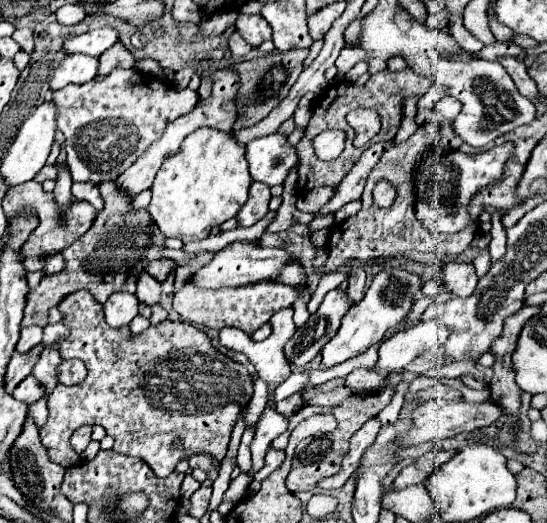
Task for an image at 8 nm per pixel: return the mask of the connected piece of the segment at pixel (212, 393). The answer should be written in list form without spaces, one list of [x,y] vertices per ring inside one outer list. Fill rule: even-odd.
[[[74,292],[72,296],[68,296],[68,300],[60,302],[58,306],[60,312],[64,312],[64,324],[68,324],[72,328],[72,334],[68,336],[68,340],[62,340],[60,342],[60,356],[66,360],[66,358],[78,358],[84,362],[86,370],[88,370],[88,376],[80,382],[80,384],[74,384],[74,386],[56,386],[50,394],[48,394],[48,418],[46,418],[46,426],[40,428],[40,440],[46,448],[46,454],[48,458],[54,462],[54,464],[60,464],[62,468],[70,468],[74,462],[76,462],[76,452],[72,450],[70,446],[70,436],[76,428],[80,428],[82,424],[100,424],[108,436],[114,438],[114,450],[120,452],[120,454],[128,454],[128,456],[136,456],[136,458],[142,458],[152,470],[156,476],[160,478],[166,478],[168,474],[174,472],[176,464],[182,460],[182,458],[190,458],[194,454],[210,454],[216,462],[220,462],[226,454],[226,448],[228,448],[228,442],[230,442],[230,434],[232,434],[232,424],[236,422],[236,416],[238,412],[248,404],[248,400],[252,398],[252,380],[248,376],[248,370],[244,364],[238,364],[234,360],[230,360],[228,356],[224,356],[222,352],[218,352],[212,344],[210,344],[210,338],[198,330],[196,326],[188,324],[188,322],[172,322],[172,320],[166,320],[164,324],[158,324],[158,326],[152,326],[148,330],[144,330],[142,334],[138,336],[132,336],[128,332],[128,326],[124,328],[112,328],[106,324],[104,320],[103,308],[100,304],[96,304],[96,300],[92,300],[92,296],[88,296],[88,292]],[[180,440],[180,446],[174,446],[174,442]]]

